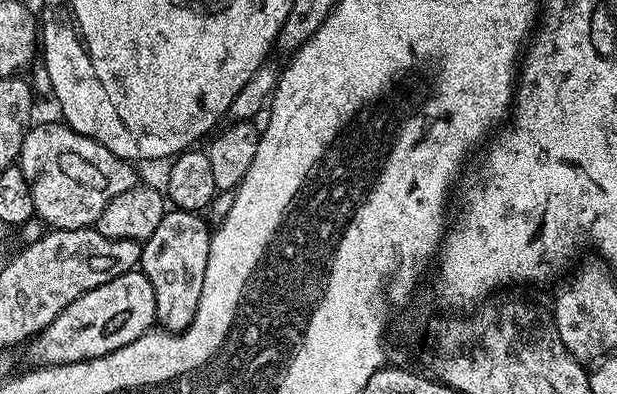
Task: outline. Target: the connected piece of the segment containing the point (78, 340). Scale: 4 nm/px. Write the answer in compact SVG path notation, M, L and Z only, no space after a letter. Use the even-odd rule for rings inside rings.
M135 270L88 290L76 302L69 304L46 329L36 337L38 356L43 365L75 364L81 360L95 360L110 352L136 342L144 333L151 331L156 324L156 294L152 282Z

